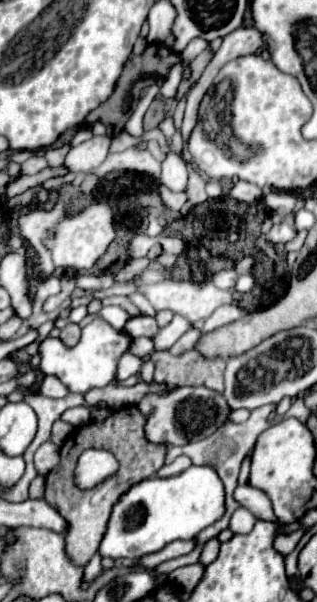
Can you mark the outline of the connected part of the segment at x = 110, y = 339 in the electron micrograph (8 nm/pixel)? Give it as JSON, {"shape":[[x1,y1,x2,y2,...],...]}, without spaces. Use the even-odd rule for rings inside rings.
{"shape":[[94,317,94,321,82,327,82,337,74,347,68,347,60,337,46,337,40,343,40,369,44,375,58,377,70,391,86,393,92,387,108,385,116,375,118,357,128,351,130,337,114,327,110,327,104,319]]}

